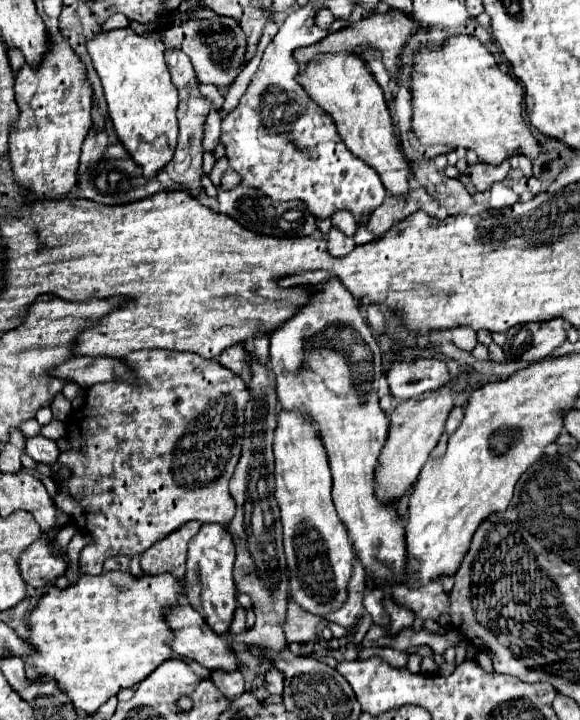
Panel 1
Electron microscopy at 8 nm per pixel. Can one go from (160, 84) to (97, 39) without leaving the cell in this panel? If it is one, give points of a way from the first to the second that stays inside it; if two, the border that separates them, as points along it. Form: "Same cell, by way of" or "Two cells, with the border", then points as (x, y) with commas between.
Same cell, by way of (127, 65)

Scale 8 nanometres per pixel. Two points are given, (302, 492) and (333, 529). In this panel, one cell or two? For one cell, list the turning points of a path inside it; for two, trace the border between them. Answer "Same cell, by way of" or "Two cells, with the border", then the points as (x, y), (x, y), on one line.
Same cell, by way of (316, 509)

